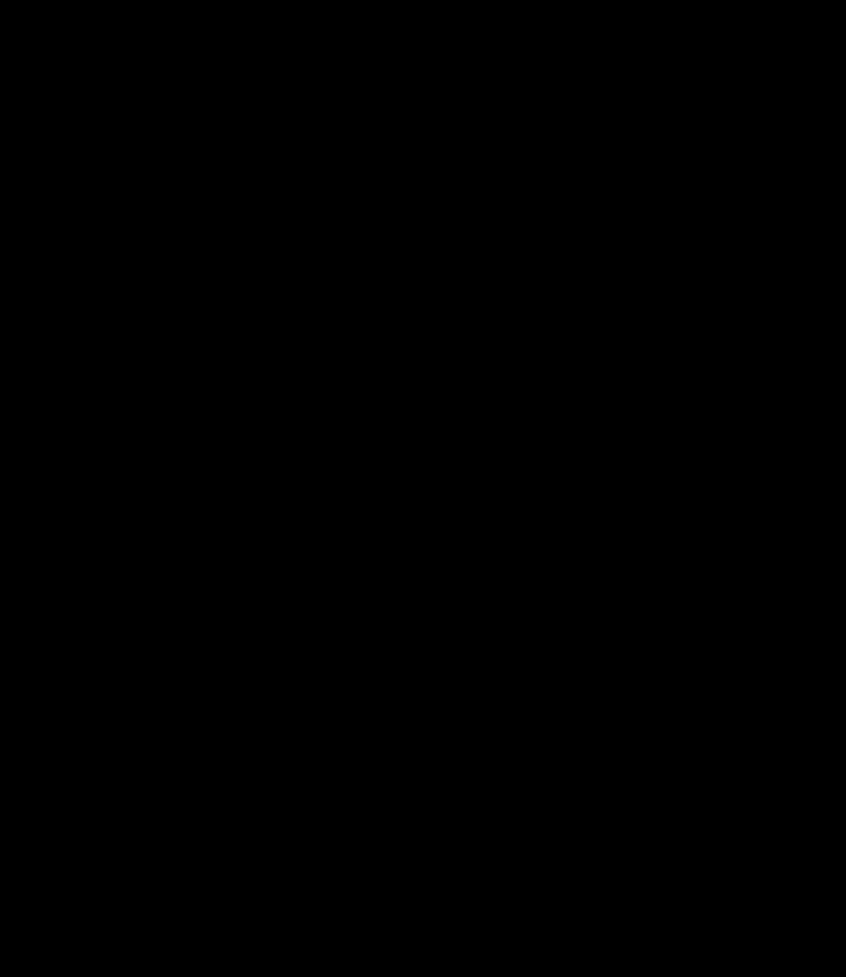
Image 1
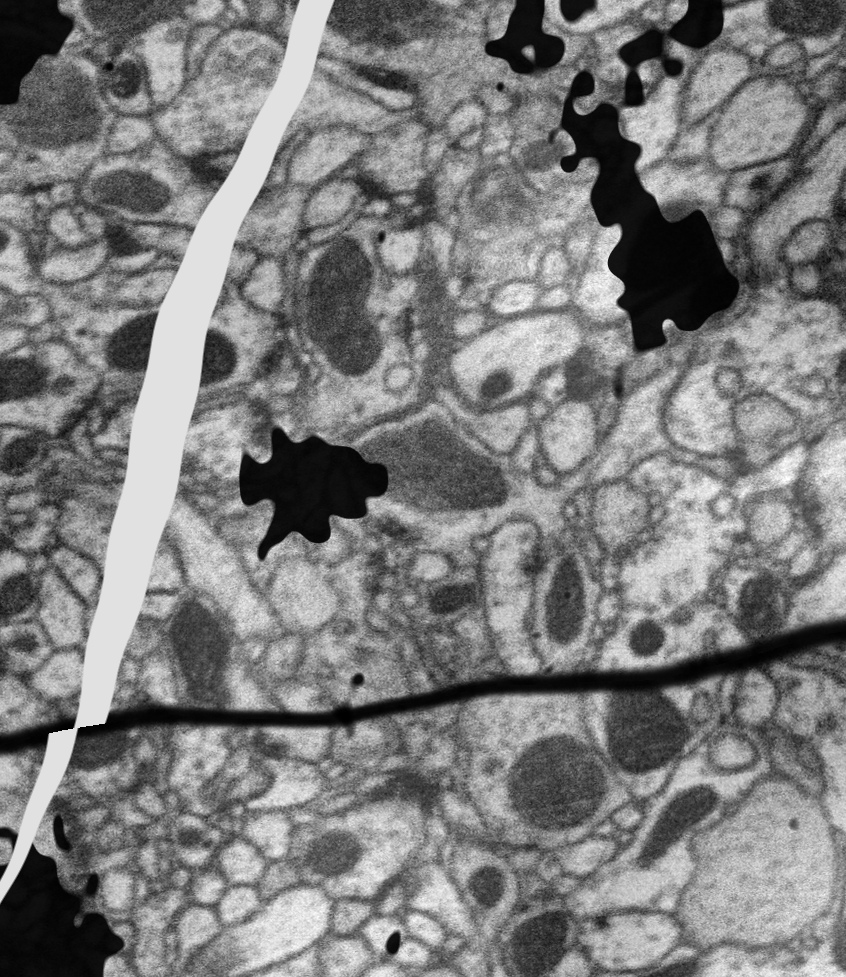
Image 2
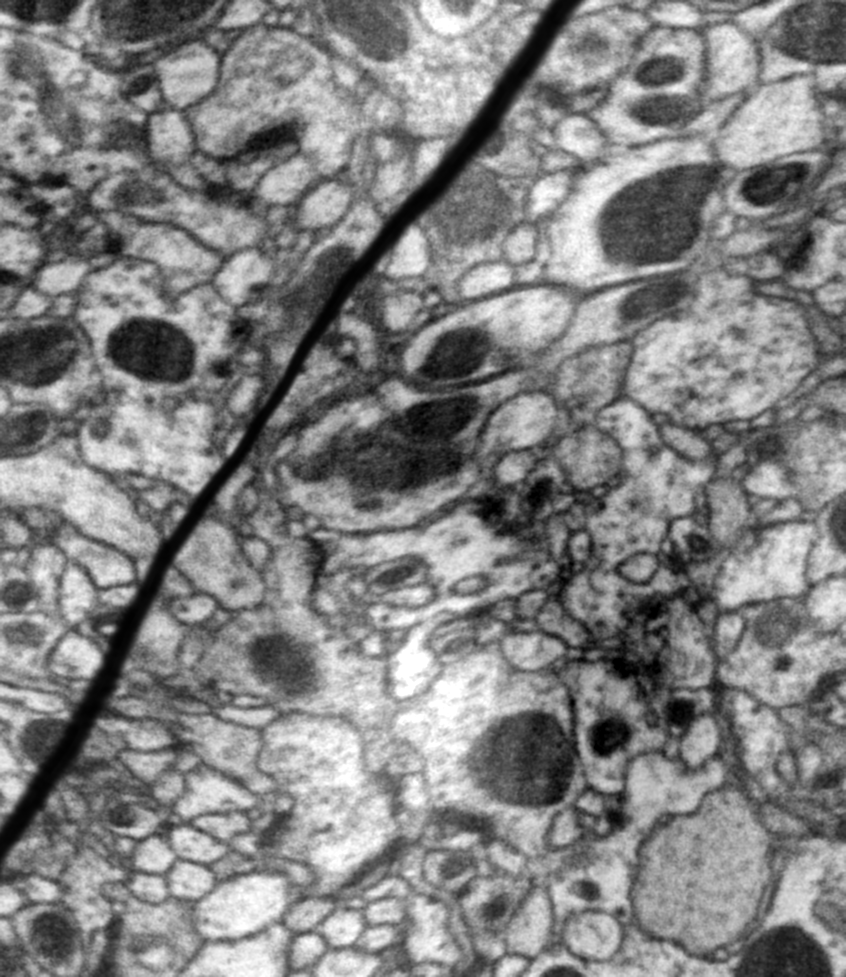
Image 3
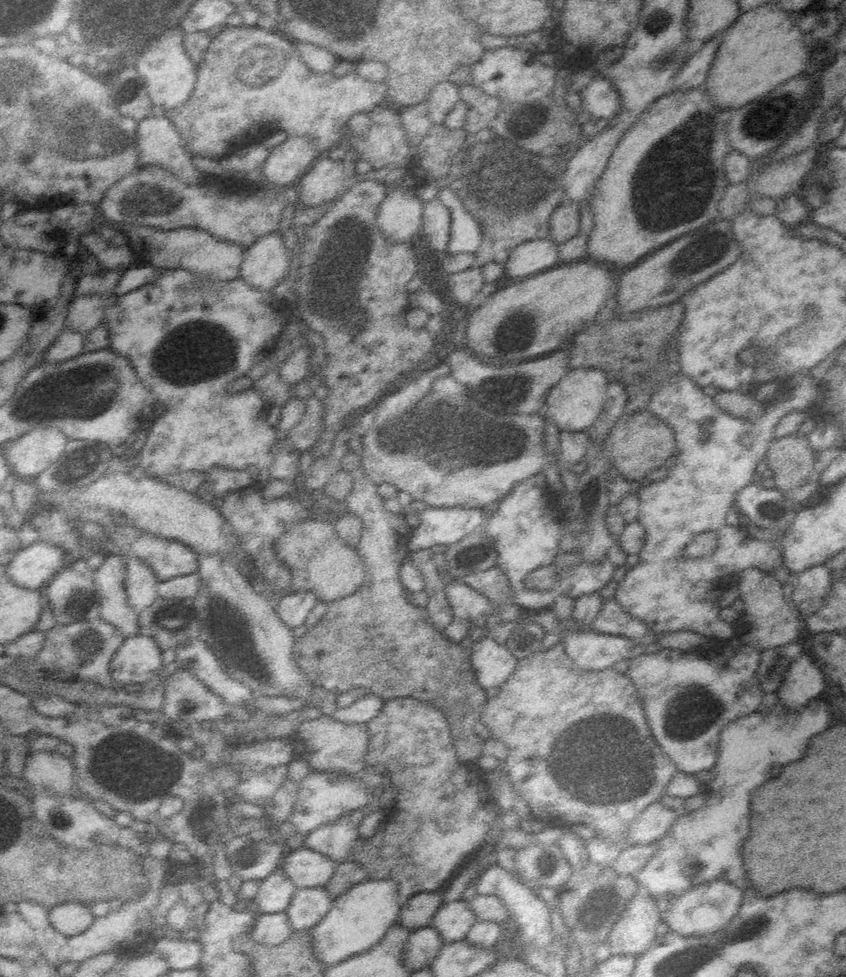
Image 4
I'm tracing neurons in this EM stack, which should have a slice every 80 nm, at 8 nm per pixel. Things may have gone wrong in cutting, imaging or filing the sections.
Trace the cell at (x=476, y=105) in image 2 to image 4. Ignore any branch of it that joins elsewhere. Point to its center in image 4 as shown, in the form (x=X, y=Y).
(x=444, y=96)

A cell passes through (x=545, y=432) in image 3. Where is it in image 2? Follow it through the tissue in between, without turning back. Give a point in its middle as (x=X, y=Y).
(x=571, y=433)

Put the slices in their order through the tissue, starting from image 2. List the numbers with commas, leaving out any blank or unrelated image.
2, 4, 3

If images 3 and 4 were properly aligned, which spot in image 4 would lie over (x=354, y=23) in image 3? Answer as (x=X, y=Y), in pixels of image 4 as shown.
(x=319, y=15)

